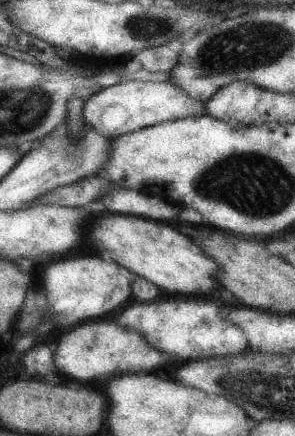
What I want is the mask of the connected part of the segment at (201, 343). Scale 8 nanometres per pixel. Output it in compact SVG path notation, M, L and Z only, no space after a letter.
M172 296L149 303L129 303L123 309L123 319L119 311L115 321L123 329L139 333L147 345L168 355L175 363L239 355L247 349L245 335L237 325L221 319L219 304L201 296Z

